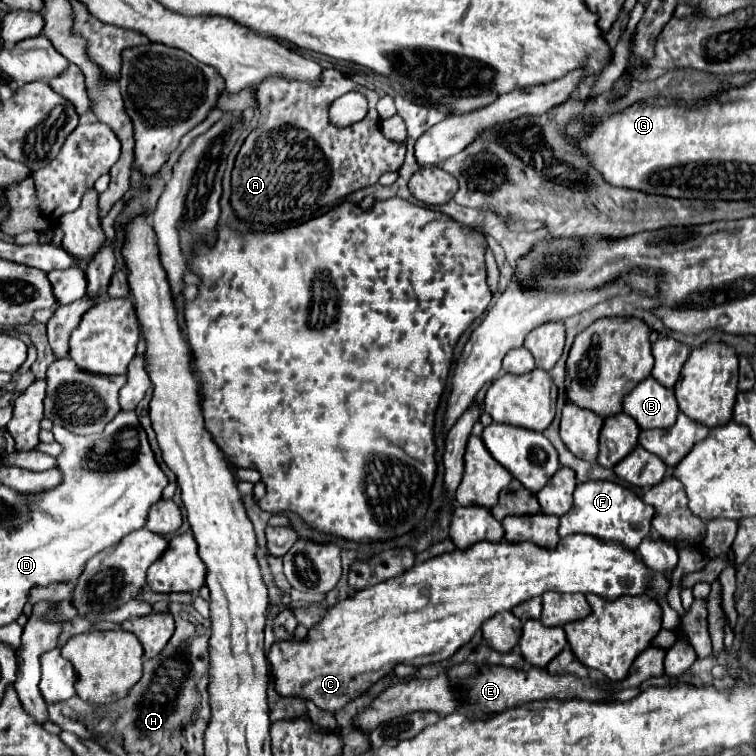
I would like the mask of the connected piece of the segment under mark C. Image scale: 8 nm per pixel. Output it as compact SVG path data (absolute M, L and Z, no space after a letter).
M571 534L559 540L557 548L539 548L537 544L475 544L467 550L453 550L449 554L435 556L421 564L415 564L397 578L379 582L371 588L363 588L353 596L327 608L325 616L309 628L305 638L275 640L267 652L271 672L275 678L275 692L283 698L301 698L317 704L319 710L337 712L351 700L357 700L373 684L389 676L397 664L423 666L443 662L451 658L461 646L465 646L481 624L499 612L513 610L517 604L541 596L549 590L555 592L583 592L599 594L607 600L619 596L639 596L647 590L647 568L643 560L621 548L617 542L603 542L585 534Z

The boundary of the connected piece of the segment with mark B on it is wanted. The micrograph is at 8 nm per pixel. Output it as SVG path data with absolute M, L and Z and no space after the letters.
M651 376L625 396L623 412L629 414L641 430L669 428L675 424L679 408L673 390L663 388Z

